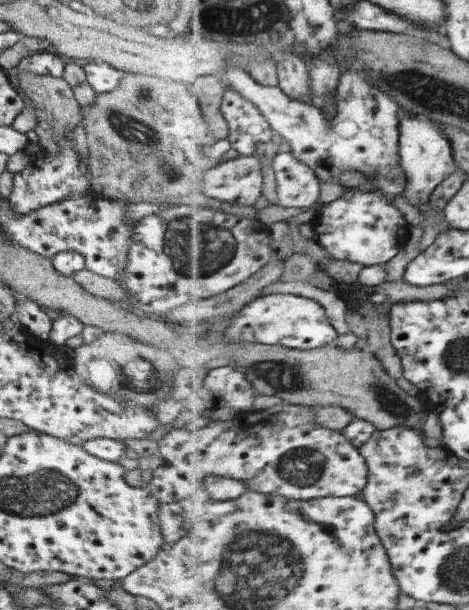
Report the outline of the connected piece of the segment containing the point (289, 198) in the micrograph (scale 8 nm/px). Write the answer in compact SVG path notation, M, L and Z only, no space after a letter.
M292 151L279 152L273 166L280 205L312 208L319 203L321 180L307 163L299 160Z

